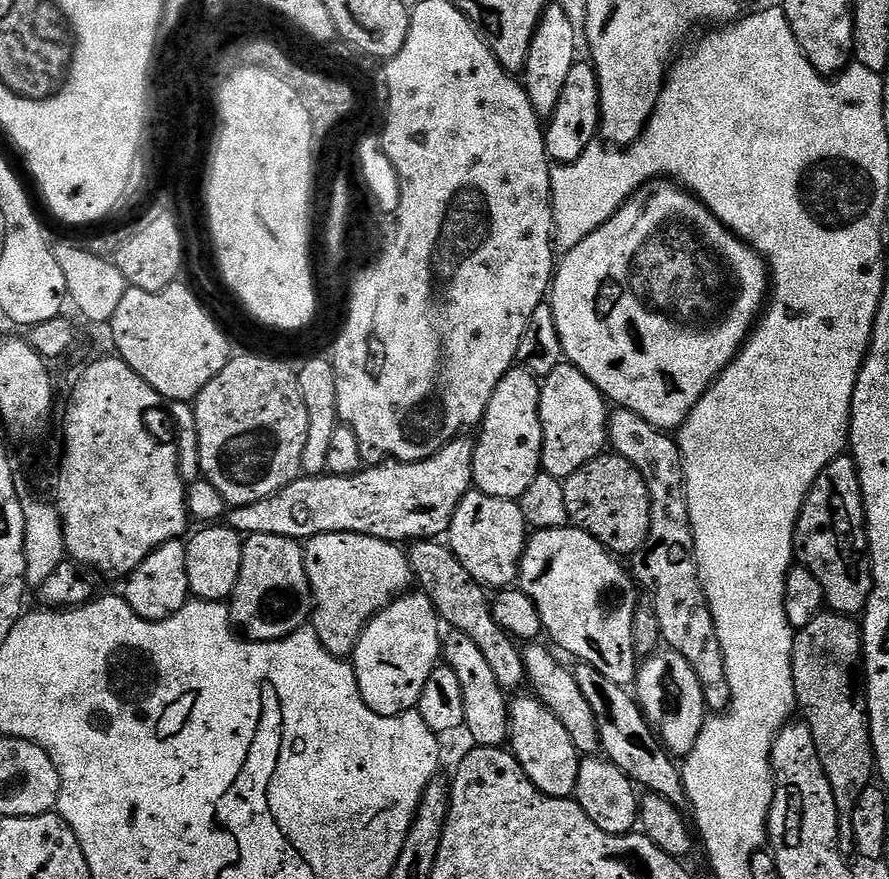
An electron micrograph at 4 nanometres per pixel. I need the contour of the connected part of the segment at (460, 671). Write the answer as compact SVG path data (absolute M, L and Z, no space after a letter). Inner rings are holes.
M449 631L442 640L442 660L447 668L458 674L462 685L462 706L464 707L464 728L472 735L471 743L482 748L503 748L509 743L508 709L510 700L505 689L498 686L498 678L490 670L482 650L466 634Z

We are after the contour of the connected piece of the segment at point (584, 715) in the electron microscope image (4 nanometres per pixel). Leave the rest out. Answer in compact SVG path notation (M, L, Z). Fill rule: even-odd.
M528 642L523 645L522 651L528 675L527 683L530 688L532 684L531 691L536 699L552 711L558 722L562 722L562 727L566 729L566 734L570 734L570 742L574 742L577 752L585 757L597 755L601 751L598 722L595 721L594 711L591 710L581 687L578 686L575 671L571 667L568 669L559 660L561 657L547 643Z

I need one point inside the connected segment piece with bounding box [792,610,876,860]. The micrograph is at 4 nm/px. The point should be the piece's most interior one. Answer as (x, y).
(827, 658)

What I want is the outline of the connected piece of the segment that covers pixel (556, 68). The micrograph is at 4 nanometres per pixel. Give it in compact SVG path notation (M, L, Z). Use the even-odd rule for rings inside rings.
M556 2L549 3L536 21L536 29L532 32L528 57L524 63L522 83L530 98L530 106L534 106L534 110L541 118L554 114L558 98L562 96L562 86L566 84L566 77L570 74L570 66L578 63L576 36L578 40L577 25L576 28L572 25L567 10Z

